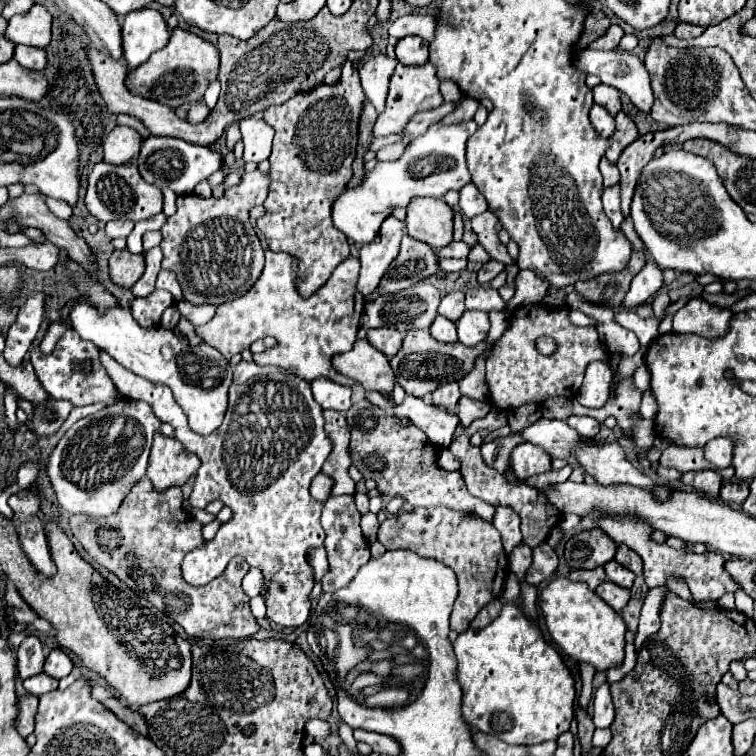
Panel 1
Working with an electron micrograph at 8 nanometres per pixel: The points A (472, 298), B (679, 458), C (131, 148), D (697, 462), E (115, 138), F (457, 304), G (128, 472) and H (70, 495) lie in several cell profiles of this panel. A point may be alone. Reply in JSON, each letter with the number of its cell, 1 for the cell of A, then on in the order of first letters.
{"A":1,"B":2,"C":3,"D":2,"E":3,"F":4,"G":5,"H":5}

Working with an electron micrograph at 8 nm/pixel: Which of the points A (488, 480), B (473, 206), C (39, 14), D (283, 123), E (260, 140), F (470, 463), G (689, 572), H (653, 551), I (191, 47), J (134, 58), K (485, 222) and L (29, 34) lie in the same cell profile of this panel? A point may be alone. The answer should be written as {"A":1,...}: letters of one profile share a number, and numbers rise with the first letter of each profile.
{"A":1,"B":2,"C":3,"D":4,"E":5,"F":1,"G":6,"H":6,"I":7,"J":8,"K":9,"L":3}

